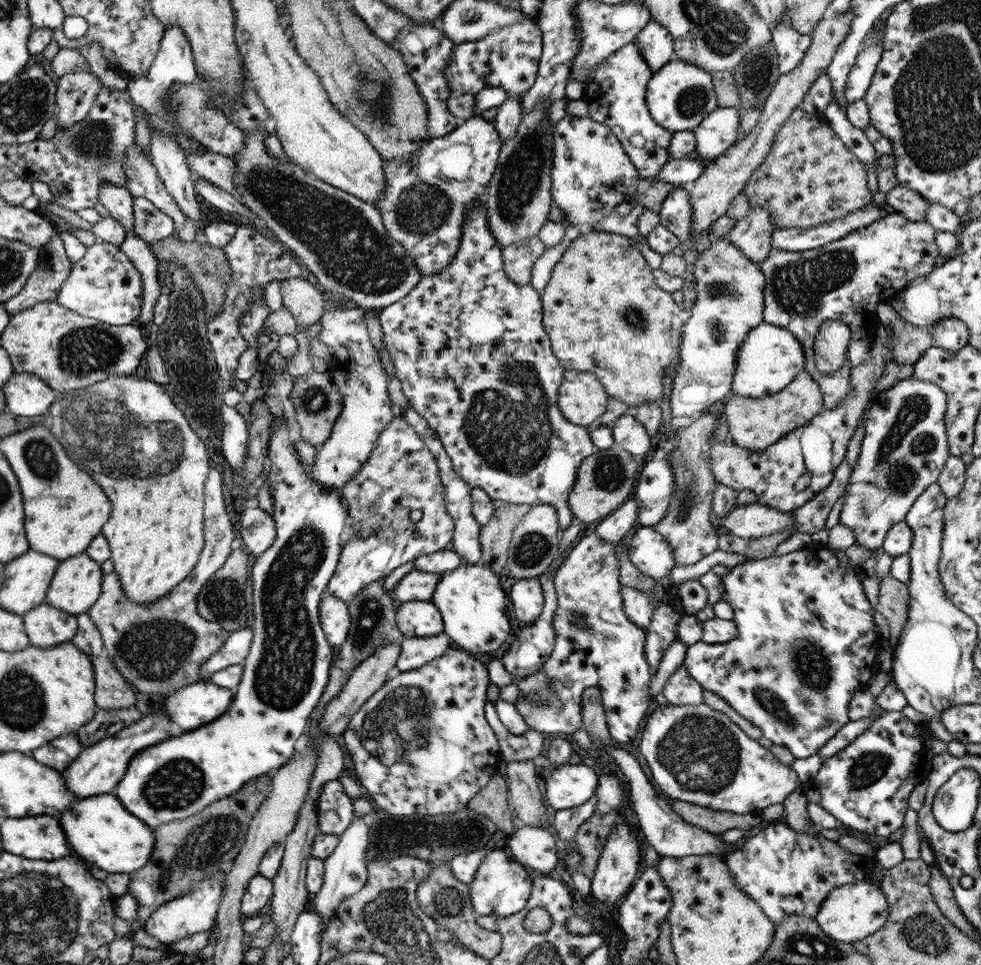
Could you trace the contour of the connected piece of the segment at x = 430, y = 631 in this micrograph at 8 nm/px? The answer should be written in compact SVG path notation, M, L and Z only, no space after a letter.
M429 600L397 604L395 618L400 632L406 637L430 637L444 632L440 610Z

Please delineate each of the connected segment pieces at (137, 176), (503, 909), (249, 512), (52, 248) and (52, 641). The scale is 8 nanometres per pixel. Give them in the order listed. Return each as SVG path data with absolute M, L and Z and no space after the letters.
M136 145L128 150L124 169L127 170L126 188L130 194L148 199L154 206L172 217L175 225L174 234L176 235L184 227L185 216L174 202L172 195L166 191L151 158Z
M498 847L484 856L474 880L469 884L473 911L480 916L513 916L528 903L532 882L532 872L512 860L506 849Z
M255 504L244 509L240 520L240 536L244 541L244 549L251 552L252 556L260 557L270 548L276 535L275 520L270 513Z
M60 235L52 236L51 242L40 249L39 264L22 290L4 302L6 311L14 315L40 302L56 301L70 274L72 263L73 259L67 256Z
M47 602L40 603L22 617L30 645L34 647L55 647L60 643L72 642L78 634L78 617Z

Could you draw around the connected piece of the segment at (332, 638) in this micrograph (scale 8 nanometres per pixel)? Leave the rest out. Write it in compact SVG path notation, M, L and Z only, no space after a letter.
M324 592L319 606L319 619L323 632L333 647L339 647L346 641L351 625L351 616L347 604Z

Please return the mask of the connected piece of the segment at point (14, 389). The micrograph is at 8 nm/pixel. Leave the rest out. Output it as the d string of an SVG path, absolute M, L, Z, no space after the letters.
M16 373L3 387L6 409L16 416L46 415L58 398L58 392L38 376Z

